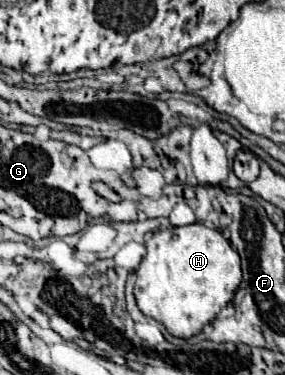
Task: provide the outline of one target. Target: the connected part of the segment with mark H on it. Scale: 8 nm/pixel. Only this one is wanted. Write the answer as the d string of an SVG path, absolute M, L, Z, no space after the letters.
M201 223L157 231L145 247L147 255L135 273L135 299L141 313L163 323L173 337L189 339L201 333L233 299L241 283L237 251L221 231Z

